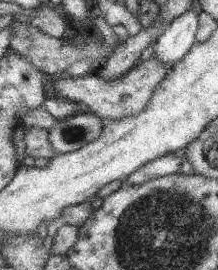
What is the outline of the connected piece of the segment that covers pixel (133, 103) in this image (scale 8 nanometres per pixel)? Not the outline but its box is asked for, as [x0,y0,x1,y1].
[45,56,167,121]

